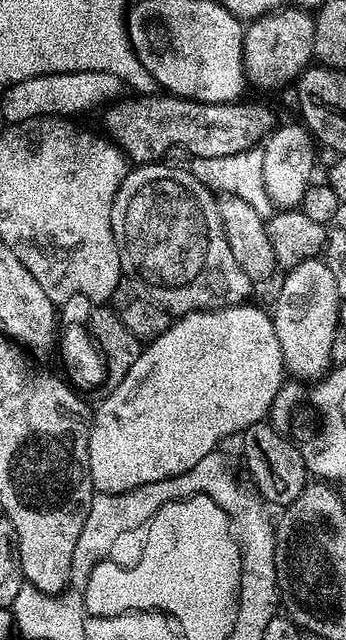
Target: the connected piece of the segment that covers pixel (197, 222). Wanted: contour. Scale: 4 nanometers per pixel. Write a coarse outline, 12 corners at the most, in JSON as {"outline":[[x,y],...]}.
{"outline":[[136,165],[112,202],[120,270],[173,316],[254,280],[214,192]]}

